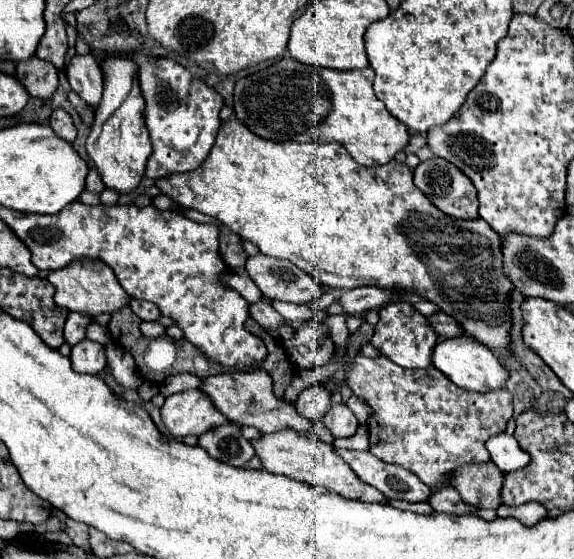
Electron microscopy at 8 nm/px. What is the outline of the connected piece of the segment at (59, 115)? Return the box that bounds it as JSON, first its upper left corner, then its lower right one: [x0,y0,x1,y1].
[50,109,77,143]

